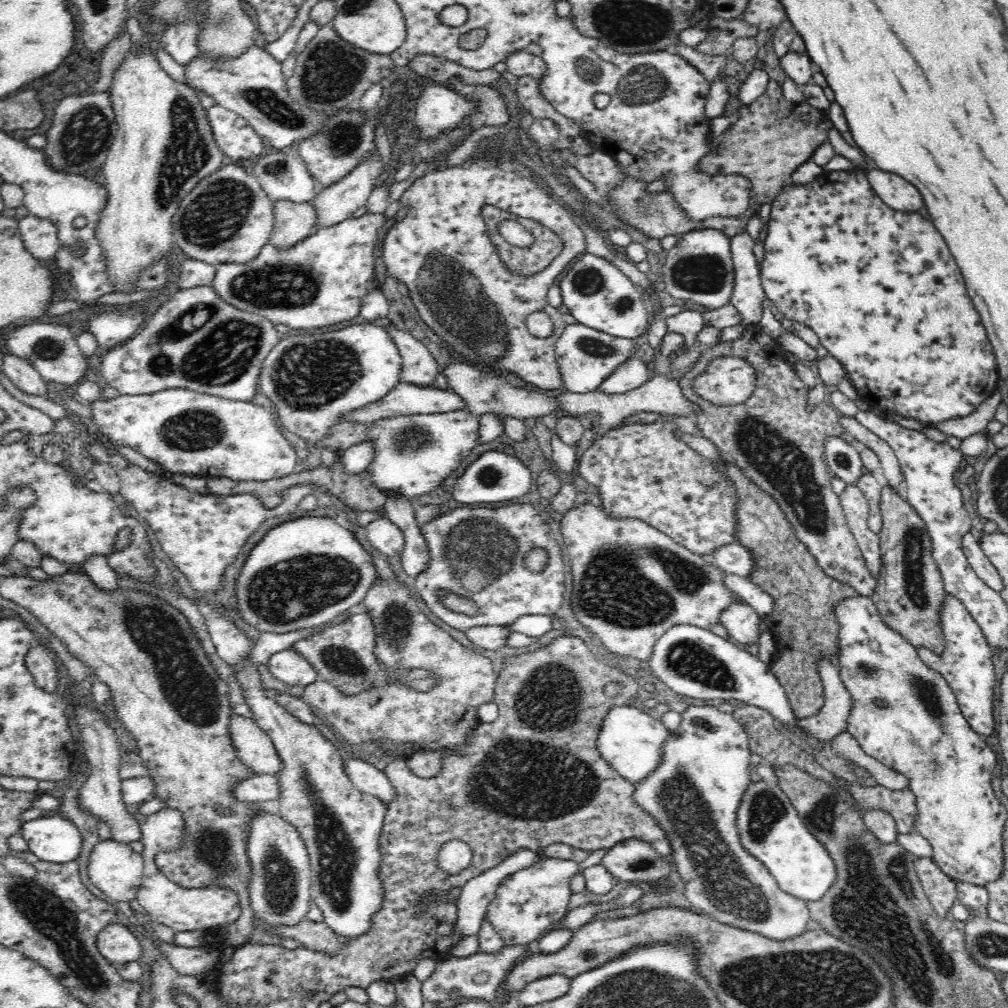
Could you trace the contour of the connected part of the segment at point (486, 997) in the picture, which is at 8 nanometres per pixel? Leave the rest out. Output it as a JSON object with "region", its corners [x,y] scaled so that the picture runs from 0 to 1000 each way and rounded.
{"region":[[[501,937],[492,944],[474,942],[461,949],[446,948],[444,951],[435,953],[431,964],[418,975],[420,992],[433,995],[456,989],[478,990],[480,993],[494,992],[492,986],[500,968],[509,956],[525,943],[525,939],[524,937]]]}

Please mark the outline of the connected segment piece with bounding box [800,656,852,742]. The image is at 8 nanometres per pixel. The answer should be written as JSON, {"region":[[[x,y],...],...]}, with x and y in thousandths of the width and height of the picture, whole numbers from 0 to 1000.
{"region":[[[815,651],[810,655],[810,666],[815,674],[817,702],[809,710],[794,713],[794,721],[813,735],[820,736],[838,725],[838,715],[845,701],[845,691],[837,684],[832,665],[825,659],[822,651]]]}

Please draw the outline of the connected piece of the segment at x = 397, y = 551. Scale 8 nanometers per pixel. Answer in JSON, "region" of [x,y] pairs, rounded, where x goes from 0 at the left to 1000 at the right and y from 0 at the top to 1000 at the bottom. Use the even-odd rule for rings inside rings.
{"region":[[[383,513],[374,514],[362,522],[365,538],[379,552],[397,551],[401,546],[400,528],[395,521]]]}

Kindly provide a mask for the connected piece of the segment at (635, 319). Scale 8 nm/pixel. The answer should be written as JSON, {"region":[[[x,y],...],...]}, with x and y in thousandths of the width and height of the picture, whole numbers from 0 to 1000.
{"region":[[[580,251],[565,264],[556,278],[559,303],[573,320],[615,335],[632,336],[643,325],[643,310],[634,290],[634,284],[627,281],[603,257]]]}

